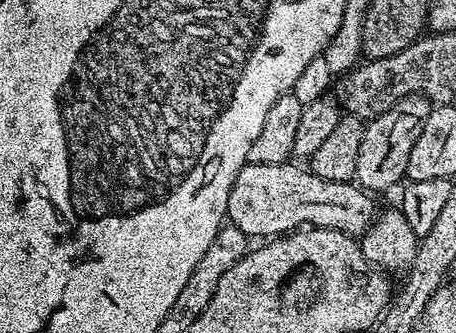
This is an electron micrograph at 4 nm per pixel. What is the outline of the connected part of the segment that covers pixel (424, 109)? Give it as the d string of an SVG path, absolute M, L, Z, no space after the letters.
M420 96L399 100L387 112L377 118L365 122L363 144L359 144L359 160L357 161L356 183L366 192L389 190L397 181L400 183L407 172L407 159L411 156L411 147L415 144L415 136L419 136L419 128L428 116L431 104Z

